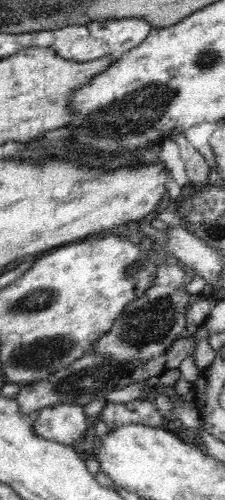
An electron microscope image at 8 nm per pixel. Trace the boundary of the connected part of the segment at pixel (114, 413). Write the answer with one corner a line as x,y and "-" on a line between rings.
138,398
130,403
106,404
99,418
106,423
109,430
128,423
147,424
163,429
167,427
164,423
165,416
157,408
155,398
152,401

